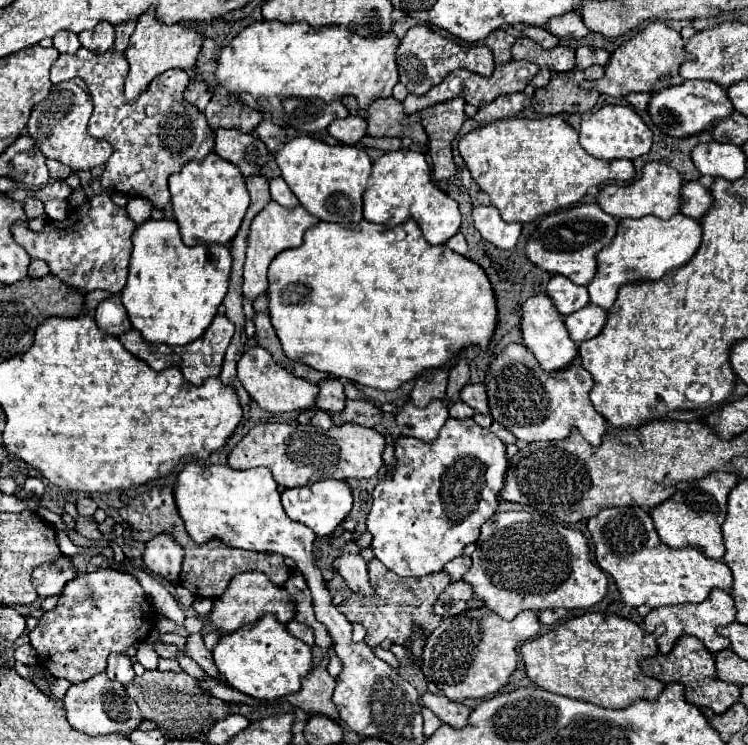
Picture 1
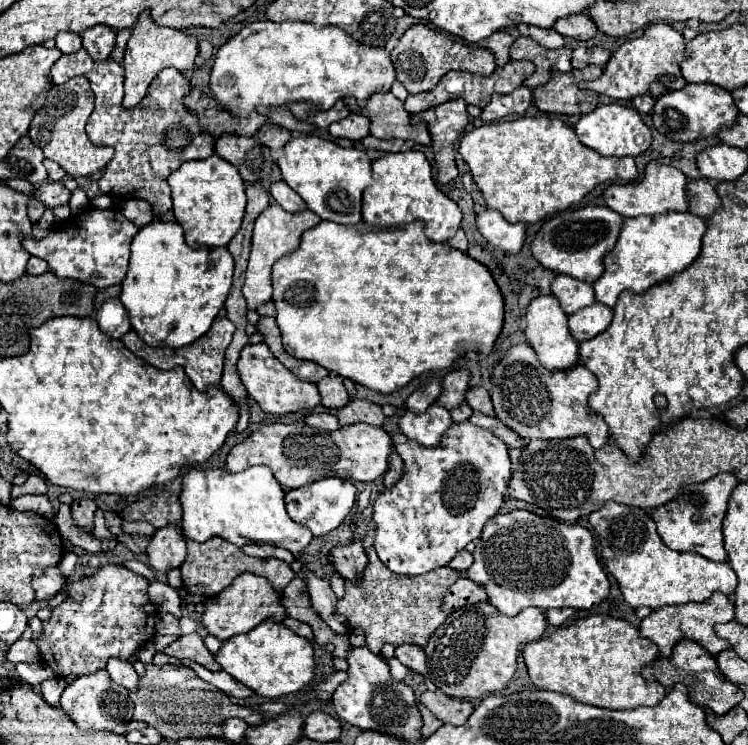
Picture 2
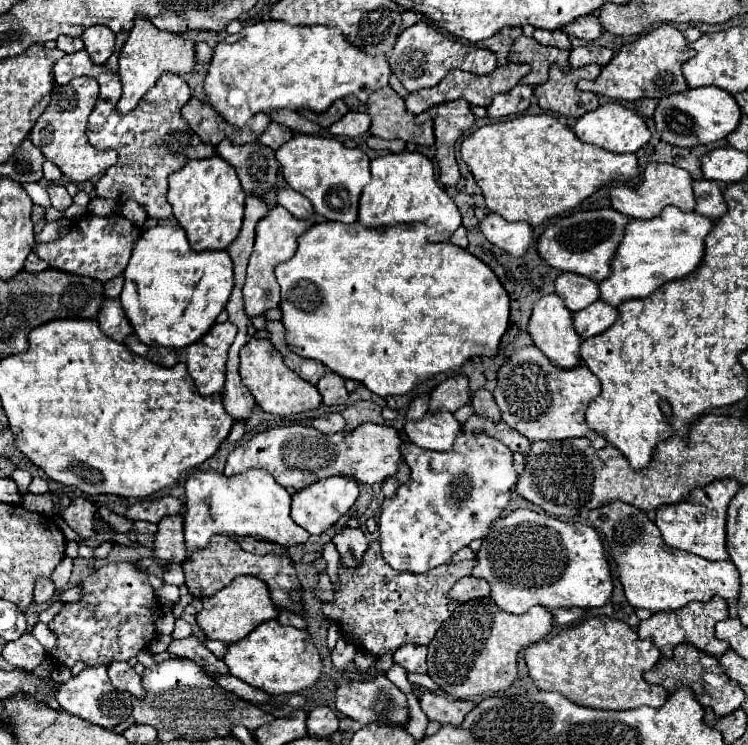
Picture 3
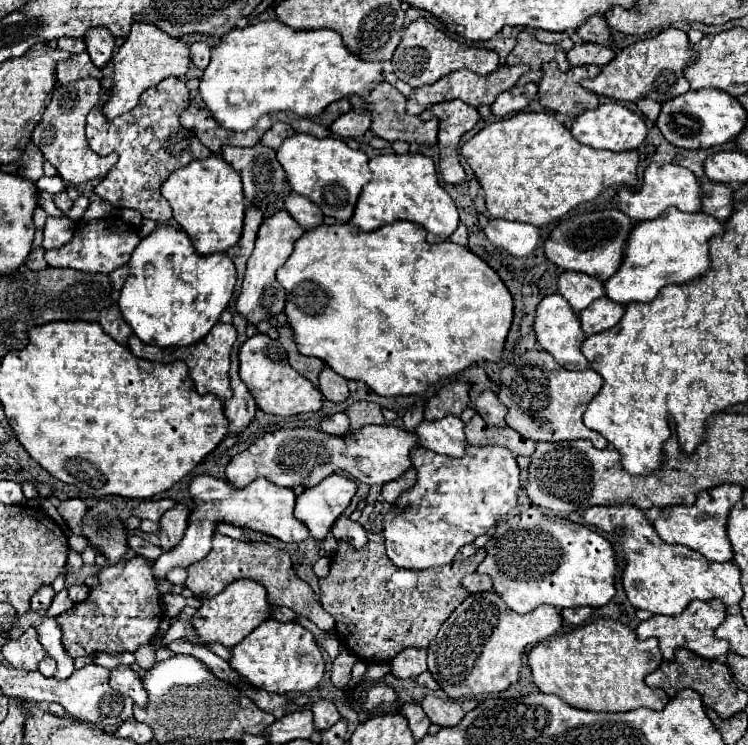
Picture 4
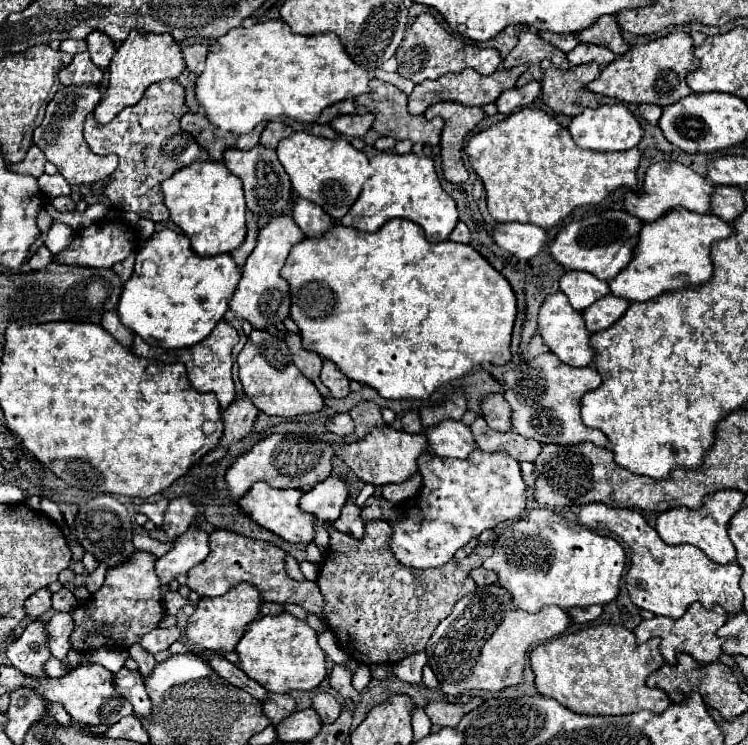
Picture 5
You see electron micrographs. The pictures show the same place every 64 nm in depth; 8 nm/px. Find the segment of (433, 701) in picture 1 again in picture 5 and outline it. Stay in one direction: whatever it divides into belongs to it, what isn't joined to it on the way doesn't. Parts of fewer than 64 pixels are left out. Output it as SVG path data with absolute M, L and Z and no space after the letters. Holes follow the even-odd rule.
M472 698L466 704L450 704L450 702L436 700L436 702L428 702L424 710L426 710L428 718L432 720L432 724L438 724L438 726L458 726L460 718L464 714L468 714L470 710L474 710L478 704L480 704L480 698Z

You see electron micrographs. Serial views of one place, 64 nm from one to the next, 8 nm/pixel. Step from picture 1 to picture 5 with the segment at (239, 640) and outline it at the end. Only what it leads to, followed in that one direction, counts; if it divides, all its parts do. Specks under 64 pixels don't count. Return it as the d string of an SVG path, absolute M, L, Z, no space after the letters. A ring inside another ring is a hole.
M284 612L280 616L262 616L248 626L248 632L236 646L240 670L256 680L268 692L314 690L326 676L326 656L318 646L316 632L302 620Z

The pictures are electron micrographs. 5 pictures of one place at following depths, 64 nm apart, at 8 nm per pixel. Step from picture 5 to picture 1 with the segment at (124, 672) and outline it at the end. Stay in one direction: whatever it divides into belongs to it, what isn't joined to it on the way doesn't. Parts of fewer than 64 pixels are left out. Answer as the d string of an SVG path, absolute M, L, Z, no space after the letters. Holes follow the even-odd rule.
M110 654L106 674L110 680L118 680L124 686L130 684L130 680L134 680L134 670L132 670L130 658L126 654Z

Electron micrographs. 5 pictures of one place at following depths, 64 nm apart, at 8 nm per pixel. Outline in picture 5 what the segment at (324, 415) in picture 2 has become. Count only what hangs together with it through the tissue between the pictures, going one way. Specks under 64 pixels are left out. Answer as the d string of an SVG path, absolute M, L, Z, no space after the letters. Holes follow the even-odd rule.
M336 414L326 422L326 428L338 436L348 436L354 432L354 422L348 414Z

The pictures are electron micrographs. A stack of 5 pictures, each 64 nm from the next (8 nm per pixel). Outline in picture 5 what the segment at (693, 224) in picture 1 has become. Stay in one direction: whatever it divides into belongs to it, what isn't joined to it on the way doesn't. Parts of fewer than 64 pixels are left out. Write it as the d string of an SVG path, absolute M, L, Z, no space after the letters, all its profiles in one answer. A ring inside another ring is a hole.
M674 208L656 222L642 224L634 256L630 264L608 282L610 292L628 302L646 302L668 290L700 286L712 276L712 242L728 238L728 234L732 234L732 228L714 214L694 214Z

